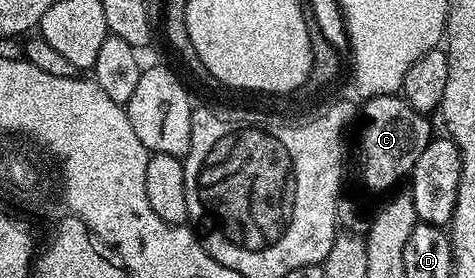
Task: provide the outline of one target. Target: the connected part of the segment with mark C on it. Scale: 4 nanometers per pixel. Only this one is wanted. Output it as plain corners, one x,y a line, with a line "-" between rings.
390,94
387,96
370,96
364,101
365,105
360,105
359,120
361,116
361,180
373,192
385,192
388,188
396,189
397,183
404,181
412,173
415,162
419,154
434,139
435,132
429,125
428,115
416,112
410,106
405,97
400,94

